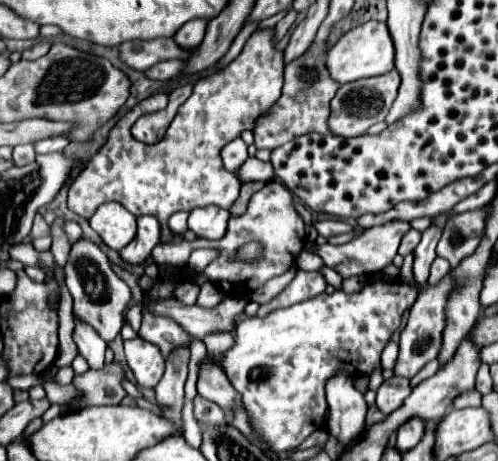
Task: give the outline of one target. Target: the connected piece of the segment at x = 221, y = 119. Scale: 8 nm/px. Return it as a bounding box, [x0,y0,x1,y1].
[68,28,284,243]

